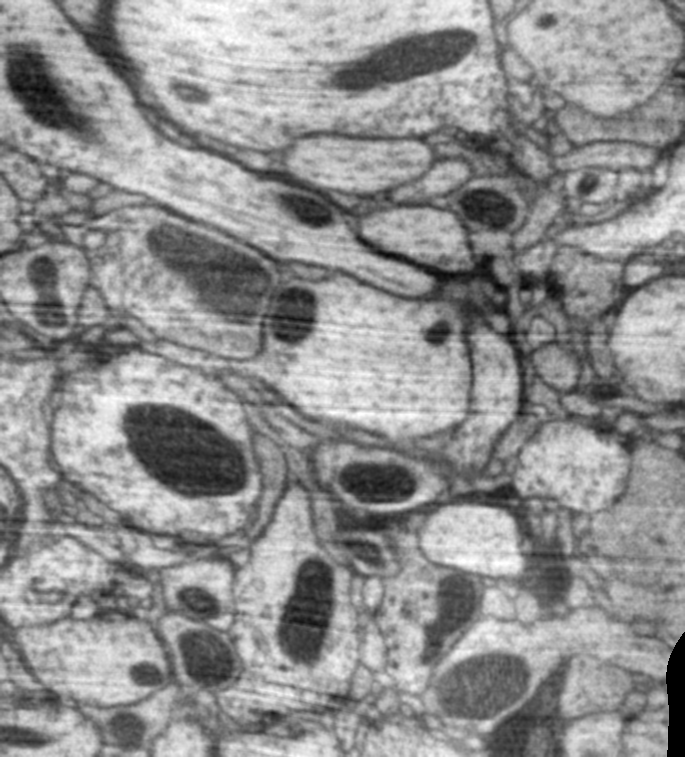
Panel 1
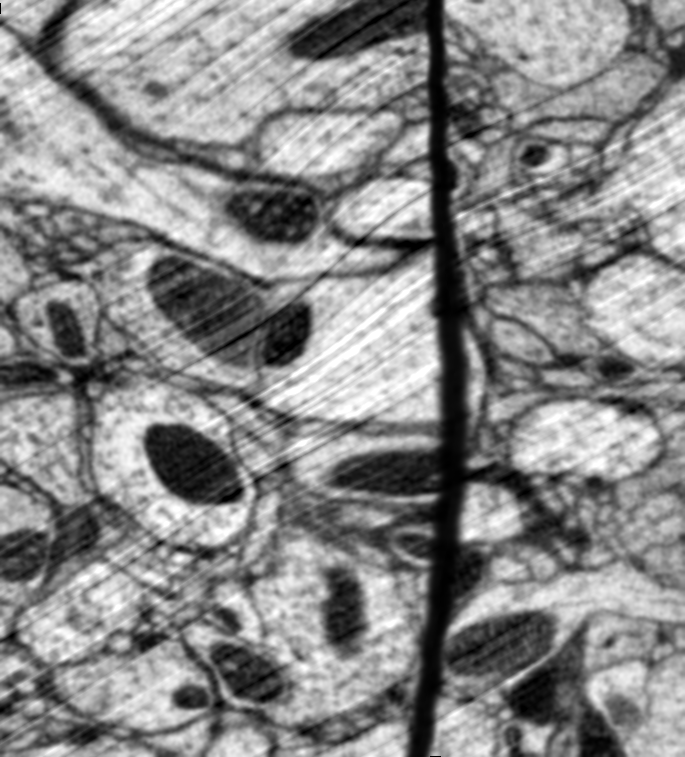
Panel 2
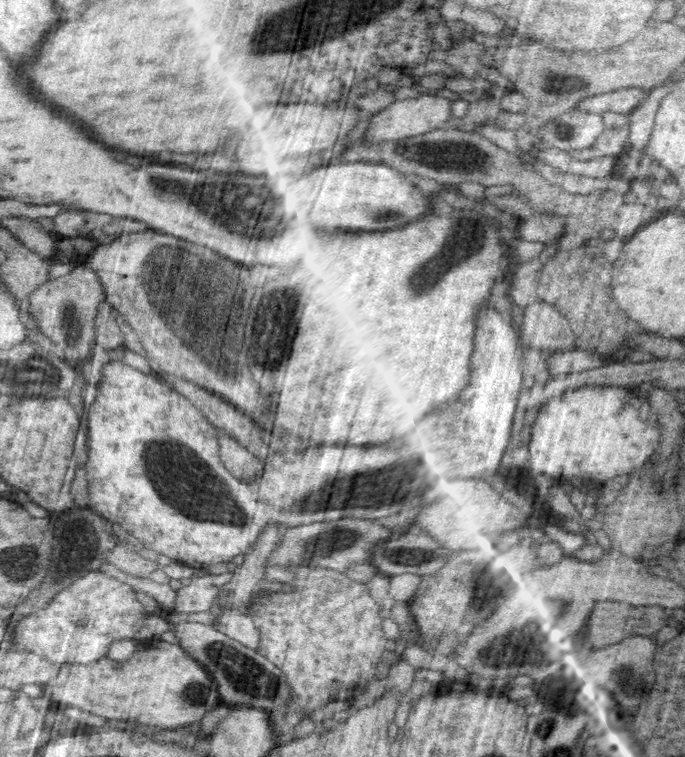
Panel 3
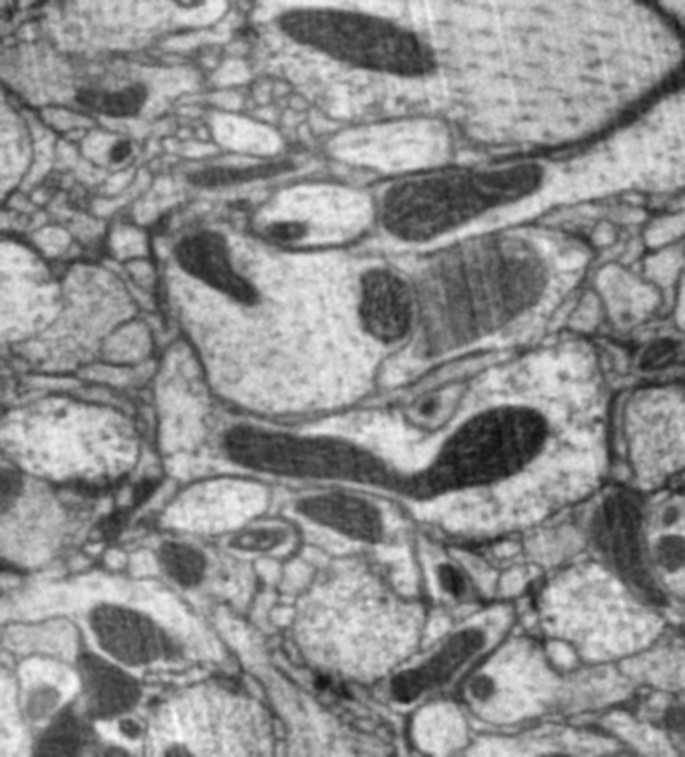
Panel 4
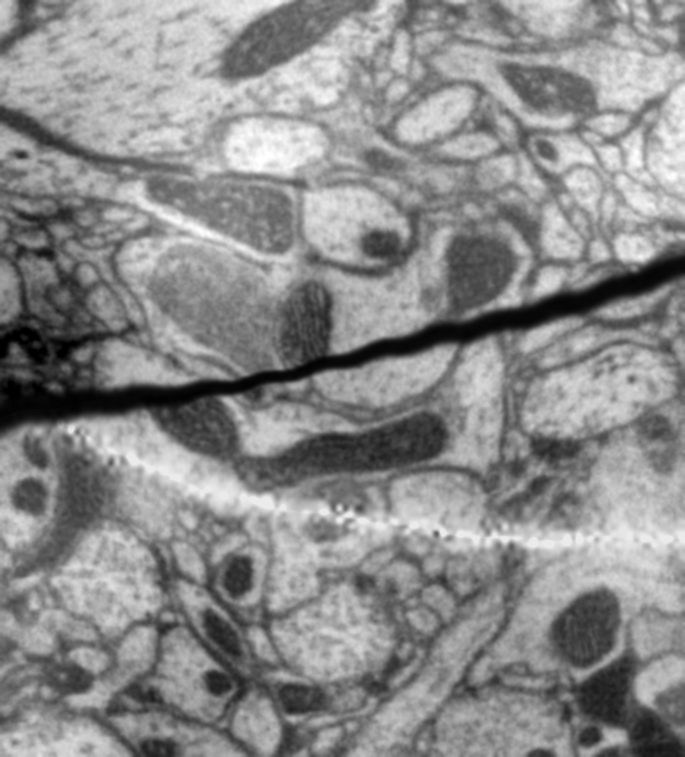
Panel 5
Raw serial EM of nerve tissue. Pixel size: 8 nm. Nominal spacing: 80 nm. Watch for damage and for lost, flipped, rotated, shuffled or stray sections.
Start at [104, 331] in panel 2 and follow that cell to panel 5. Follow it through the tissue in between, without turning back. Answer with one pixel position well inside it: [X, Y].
[102, 303]

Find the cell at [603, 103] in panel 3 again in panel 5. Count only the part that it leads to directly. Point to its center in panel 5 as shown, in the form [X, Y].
[607, 125]

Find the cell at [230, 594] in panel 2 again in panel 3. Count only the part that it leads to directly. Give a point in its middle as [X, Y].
[237, 625]

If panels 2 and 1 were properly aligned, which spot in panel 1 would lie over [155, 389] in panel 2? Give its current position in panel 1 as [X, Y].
[142, 357]

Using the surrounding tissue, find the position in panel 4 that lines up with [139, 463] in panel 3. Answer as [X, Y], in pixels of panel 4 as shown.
[548, 440]

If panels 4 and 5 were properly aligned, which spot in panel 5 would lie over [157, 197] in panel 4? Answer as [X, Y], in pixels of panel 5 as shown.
[515, 207]

